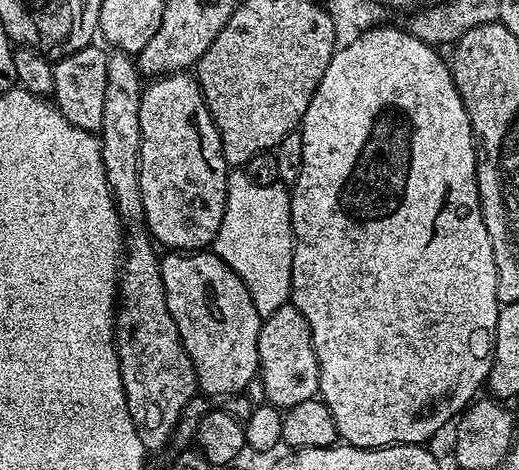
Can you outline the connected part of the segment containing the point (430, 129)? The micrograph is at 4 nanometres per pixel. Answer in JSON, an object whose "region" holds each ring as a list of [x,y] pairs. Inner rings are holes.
{"region":[[[387,26],[369,28],[353,45],[338,48],[329,61],[309,101],[309,109],[303,114],[304,151],[300,176],[289,191],[291,232],[295,238],[290,302],[303,314],[311,330],[319,366],[318,398],[329,405],[329,413],[333,413],[333,421],[337,421],[339,438],[349,447],[392,447],[398,443],[423,445],[451,418],[454,420],[476,398],[475,390],[479,386],[482,388],[491,374],[501,306],[497,297],[493,245],[489,241],[489,229],[485,229],[483,206],[479,204],[479,178],[475,175],[477,144],[448,60],[444,56],[442,59],[436,48],[413,37],[402,26]]]}

